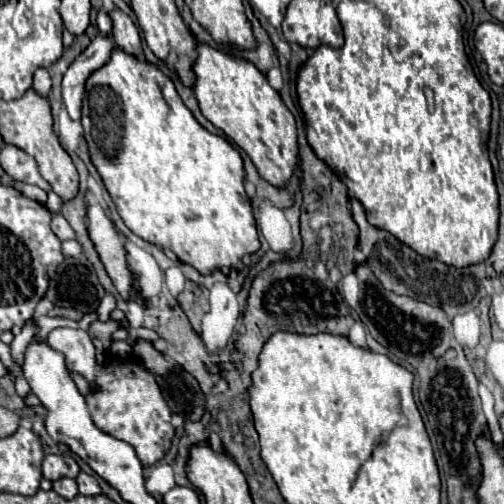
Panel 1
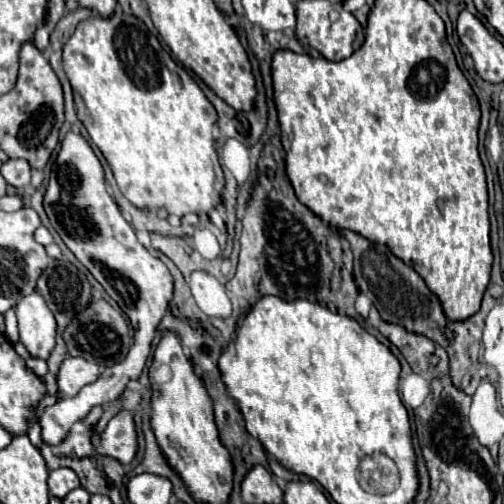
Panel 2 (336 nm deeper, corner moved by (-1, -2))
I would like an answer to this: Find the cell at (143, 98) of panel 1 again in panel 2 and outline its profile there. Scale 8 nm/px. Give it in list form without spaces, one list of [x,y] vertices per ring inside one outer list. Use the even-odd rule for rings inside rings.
[[[121,10],[109,18],[91,14],[87,20],[77,24],[73,36],[63,46],[63,68],[71,88],[79,92],[91,118],[87,132],[105,156],[119,190],[129,202],[143,210],[165,208],[169,214],[177,216],[185,216],[189,212],[207,214],[217,206],[225,186],[213,140],[213,122],[217,122],[217,112],[189,72],[173,62],[169,52],[163,50],[161,42],[147,30],[143,20]]]

